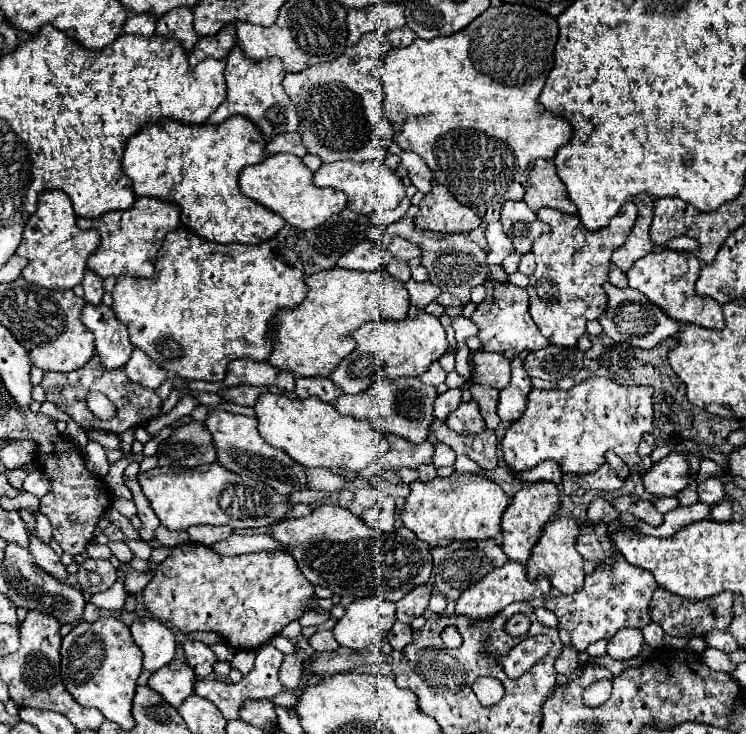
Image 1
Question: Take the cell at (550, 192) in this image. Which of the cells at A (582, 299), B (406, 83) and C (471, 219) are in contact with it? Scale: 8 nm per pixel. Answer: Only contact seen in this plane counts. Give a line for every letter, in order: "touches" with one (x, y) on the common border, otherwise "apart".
A: touches (556, 209)
B: touches (528, 172)
C: apart

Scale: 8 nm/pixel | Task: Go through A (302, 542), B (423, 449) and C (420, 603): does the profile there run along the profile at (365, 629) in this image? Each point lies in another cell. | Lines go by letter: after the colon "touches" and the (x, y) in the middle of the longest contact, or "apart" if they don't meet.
A: touches (377, 597)
B: apart
C: touches (395, 611)

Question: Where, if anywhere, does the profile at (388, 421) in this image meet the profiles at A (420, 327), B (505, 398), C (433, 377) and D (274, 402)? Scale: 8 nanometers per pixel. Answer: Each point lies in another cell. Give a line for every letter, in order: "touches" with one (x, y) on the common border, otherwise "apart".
A: touches (378, 381)
B: apart
C: touches (424, 383)
D: touches (359, 419)

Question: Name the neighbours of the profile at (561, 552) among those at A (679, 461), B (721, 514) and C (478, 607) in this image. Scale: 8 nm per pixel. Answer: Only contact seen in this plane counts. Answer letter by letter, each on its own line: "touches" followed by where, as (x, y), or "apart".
A: apart
B: apart
C: touches (537, 576)

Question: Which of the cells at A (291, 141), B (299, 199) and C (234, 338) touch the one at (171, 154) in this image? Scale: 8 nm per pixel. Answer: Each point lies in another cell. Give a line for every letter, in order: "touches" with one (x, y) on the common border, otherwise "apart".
A: touches (265, 147)
B: touches (254, 199)
C: touches (224, 243)

